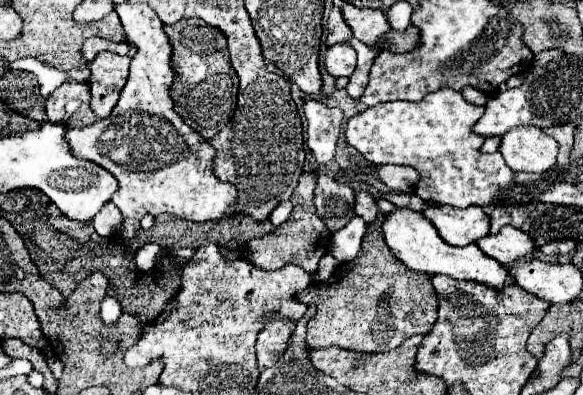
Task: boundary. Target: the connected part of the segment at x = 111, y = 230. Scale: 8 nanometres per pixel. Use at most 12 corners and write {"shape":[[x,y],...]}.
{"shape":[[111,201],[97,213],[93,227],[101,237],[112,237],[123,222]]}

